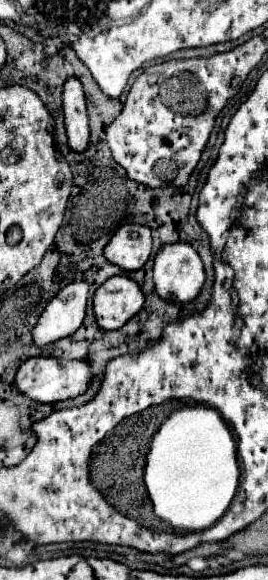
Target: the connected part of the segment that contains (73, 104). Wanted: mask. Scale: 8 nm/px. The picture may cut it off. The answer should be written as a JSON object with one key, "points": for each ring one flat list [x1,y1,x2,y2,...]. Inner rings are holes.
{"points":[[68,77,62,87,62,113,68,135,68,145,74,151,84,151,88,147,88,115,86,115,86,99,82,85,76,77]]}

